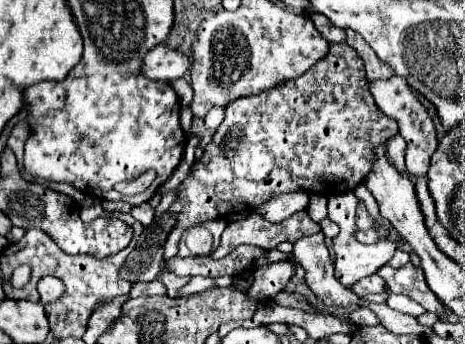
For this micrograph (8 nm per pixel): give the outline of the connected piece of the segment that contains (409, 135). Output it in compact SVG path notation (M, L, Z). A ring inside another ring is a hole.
M391 77L387 81L375 81L371 85L371 93L379 105L379 109L383 113L387 113L389 117L397 119L399 123L399 133L403 135L403 139L407 139L407 175L411 179L417 179L417 177L425 177L427 171L429 171L429 161L431 161L431 155L435 153L437 149L437 135L435 135L435 127L433 127L433 121L431 117L427 115L427 109L415 99L415 95L411 93L409 85L405 79L401 77Z

